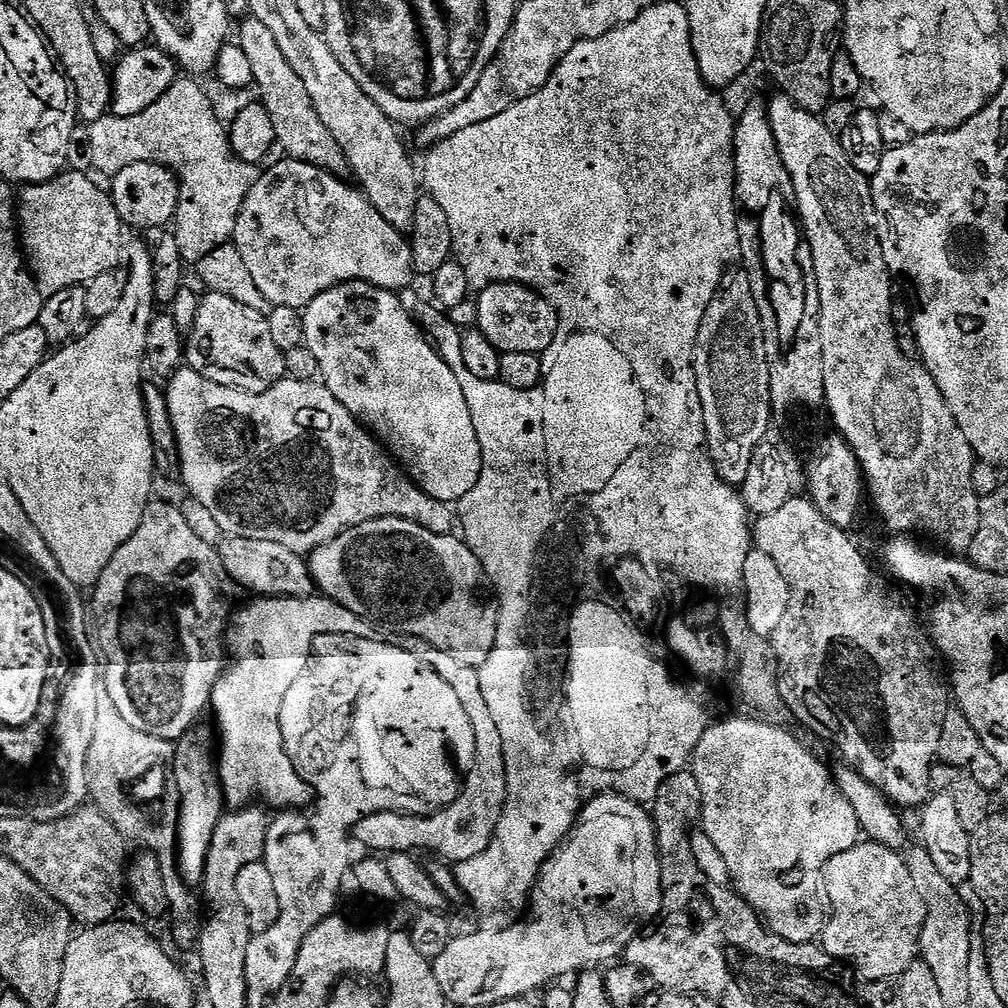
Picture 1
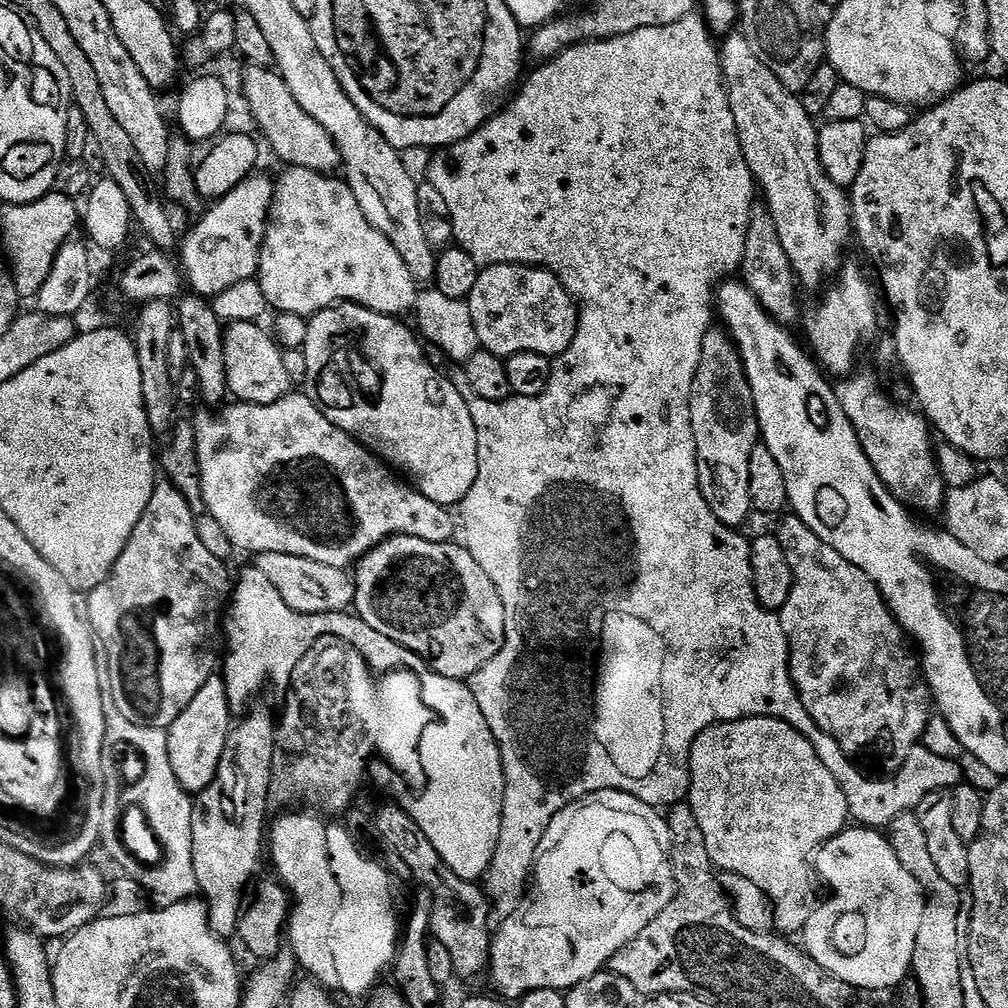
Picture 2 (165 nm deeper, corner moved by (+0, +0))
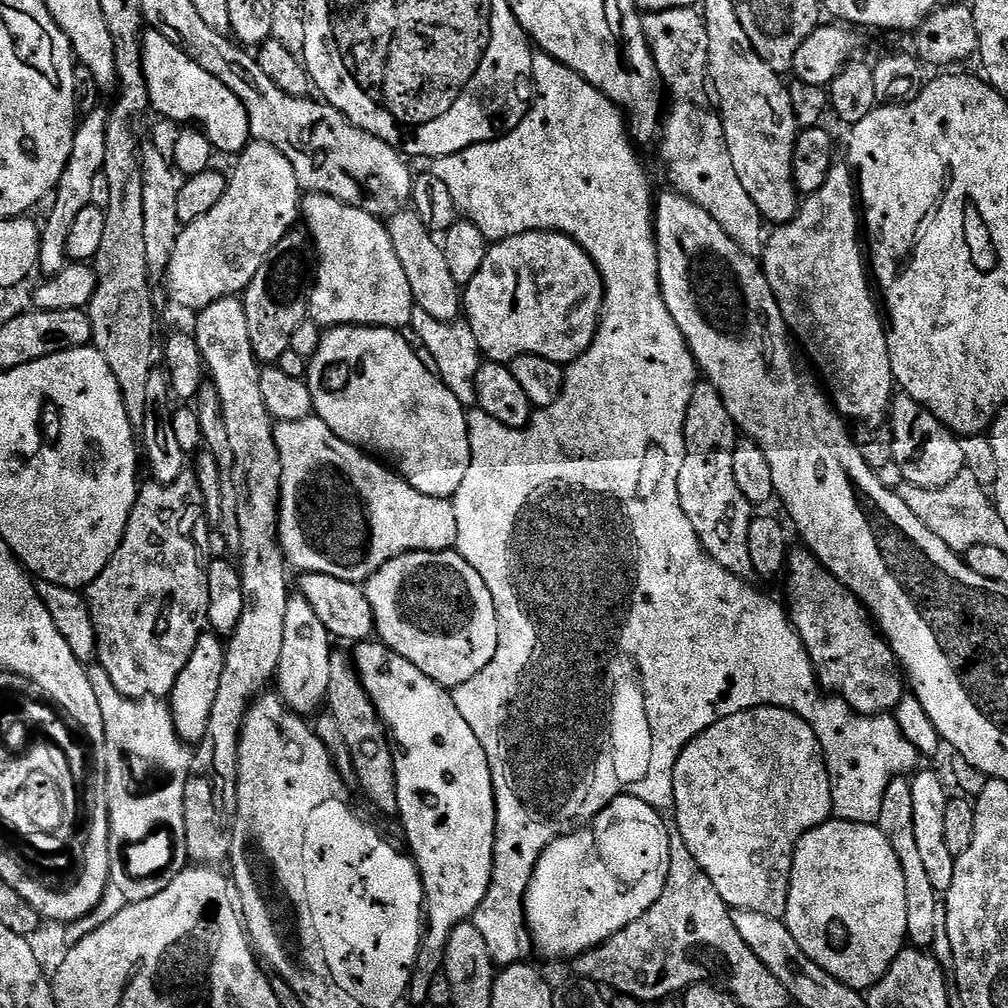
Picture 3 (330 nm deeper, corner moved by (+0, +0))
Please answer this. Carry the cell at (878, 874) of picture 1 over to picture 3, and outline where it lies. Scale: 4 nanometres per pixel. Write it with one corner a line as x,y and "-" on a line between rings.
829,818
826,823
811,828
792,849
792,877
788,880
788,905
784,907
782,919
787,924
794,940
807,954
808,958
822,970
826,970
834,978
838,978
846,986
857,990
872,988
886,974
886,970
894,962
894,958
906,946
908,940
908,902
906,900
906,878
902,866
898,862
898,854
894,854
894,846
886,838
886,834
875,823
855,824
853,820

